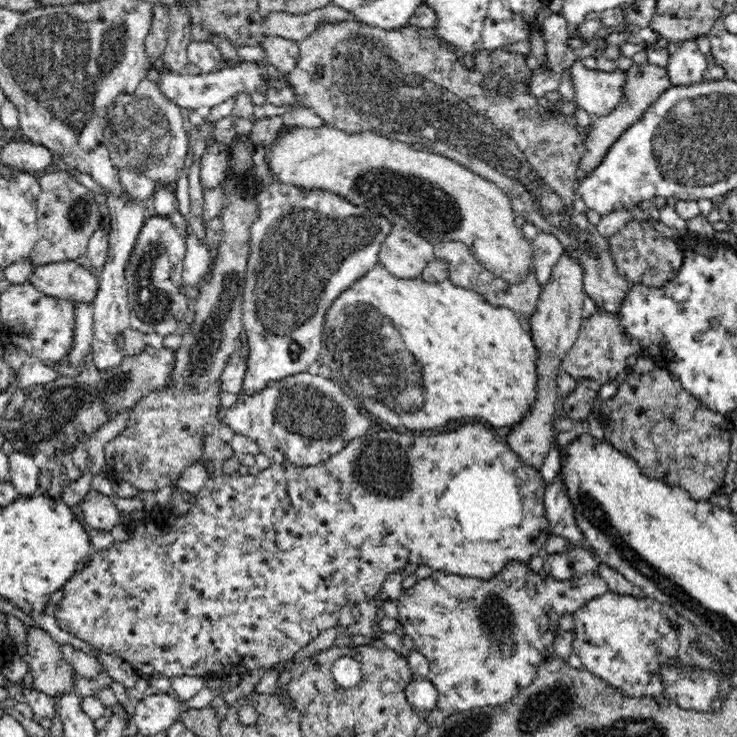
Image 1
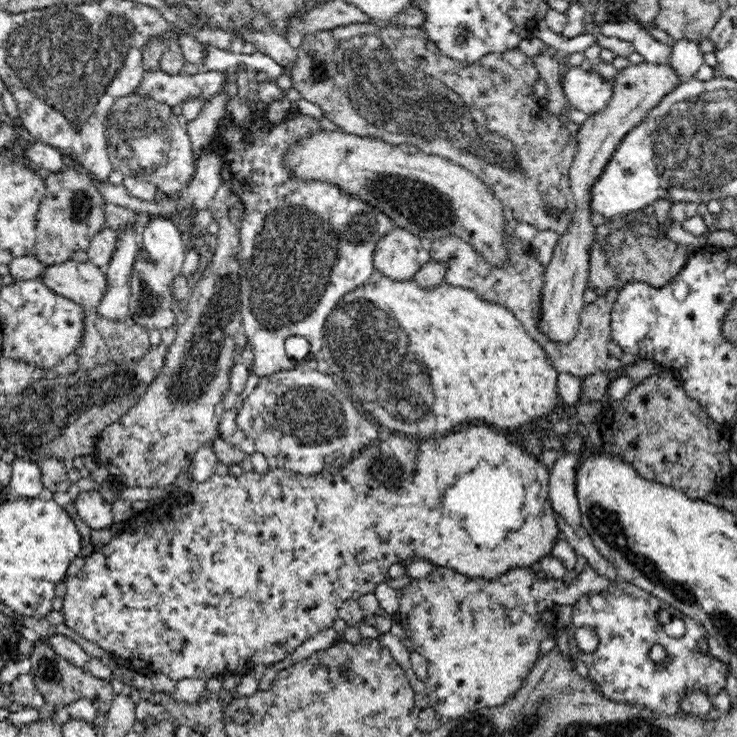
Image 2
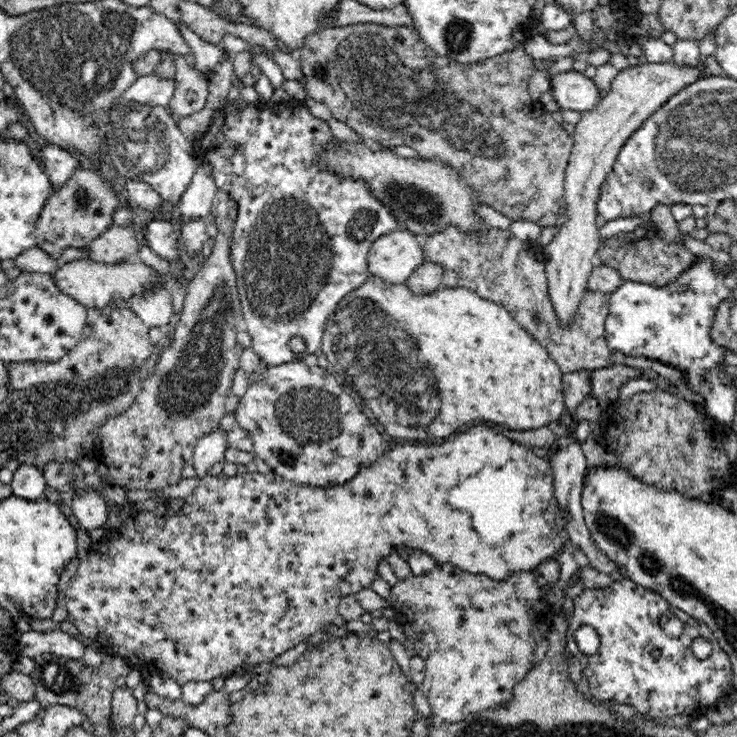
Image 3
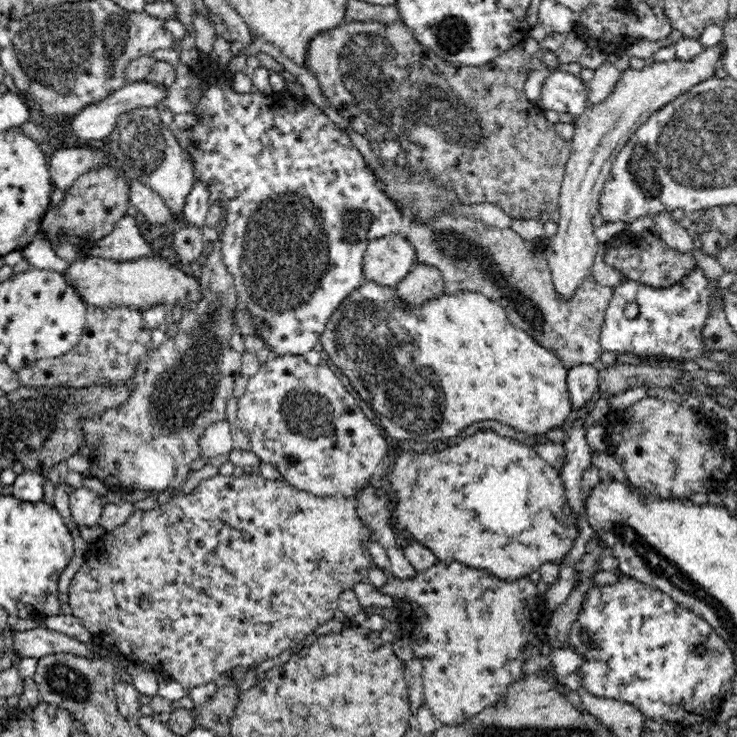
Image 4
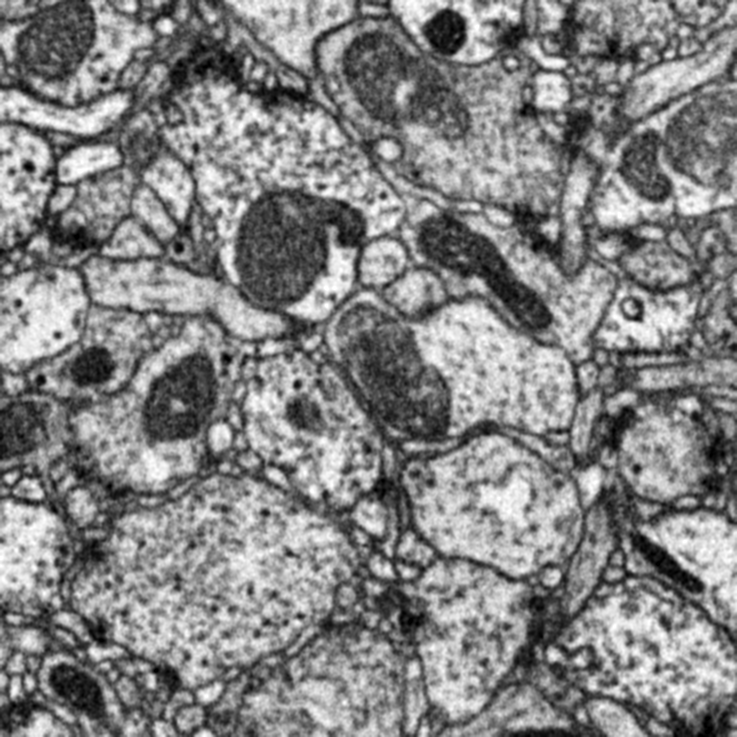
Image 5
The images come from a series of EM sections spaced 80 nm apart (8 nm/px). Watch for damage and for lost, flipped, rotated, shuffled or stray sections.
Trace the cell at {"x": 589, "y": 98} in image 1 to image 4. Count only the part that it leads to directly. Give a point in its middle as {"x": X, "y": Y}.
{"x": 565, "y": 93}

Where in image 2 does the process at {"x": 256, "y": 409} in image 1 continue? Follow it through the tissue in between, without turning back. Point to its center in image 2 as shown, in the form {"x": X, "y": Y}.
{"x": 302, "y": 421}

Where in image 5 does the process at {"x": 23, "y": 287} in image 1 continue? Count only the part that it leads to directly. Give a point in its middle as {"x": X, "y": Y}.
{"x": 39, "y": 313}

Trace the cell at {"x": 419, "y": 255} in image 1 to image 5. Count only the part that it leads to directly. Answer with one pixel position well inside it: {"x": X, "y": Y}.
{"x": 379, "y": 263}

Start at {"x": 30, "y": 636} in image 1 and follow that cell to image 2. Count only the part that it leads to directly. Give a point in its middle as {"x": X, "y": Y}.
{"x": 60, "y": 682}

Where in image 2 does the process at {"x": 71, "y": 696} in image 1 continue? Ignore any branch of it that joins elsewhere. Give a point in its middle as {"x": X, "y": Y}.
{"x": 79, "y": 735}

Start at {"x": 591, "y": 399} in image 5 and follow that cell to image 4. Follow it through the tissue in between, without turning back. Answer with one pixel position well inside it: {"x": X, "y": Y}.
{"x": 578, "y": 456}

